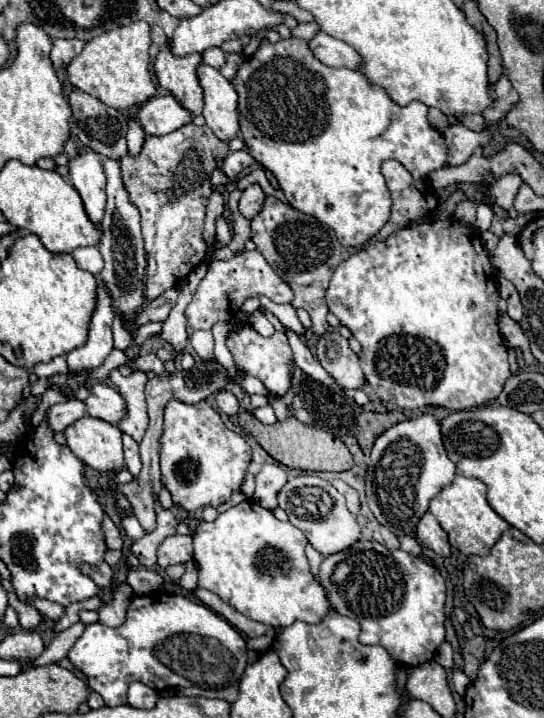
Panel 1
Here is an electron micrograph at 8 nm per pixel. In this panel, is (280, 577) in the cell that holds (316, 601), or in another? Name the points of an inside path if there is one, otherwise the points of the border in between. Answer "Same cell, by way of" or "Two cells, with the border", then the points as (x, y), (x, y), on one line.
Same cell, by way of (308, 601)

